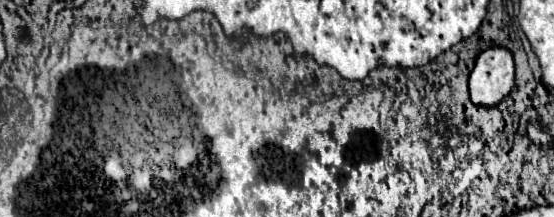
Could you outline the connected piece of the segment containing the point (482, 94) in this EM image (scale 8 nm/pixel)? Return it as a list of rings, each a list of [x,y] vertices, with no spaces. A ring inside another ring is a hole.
[[[491,47],[477,57],[475,69],[469,77],[471,101],[479,107],[497,107],[515,83],[513,57],[503,47]]]

